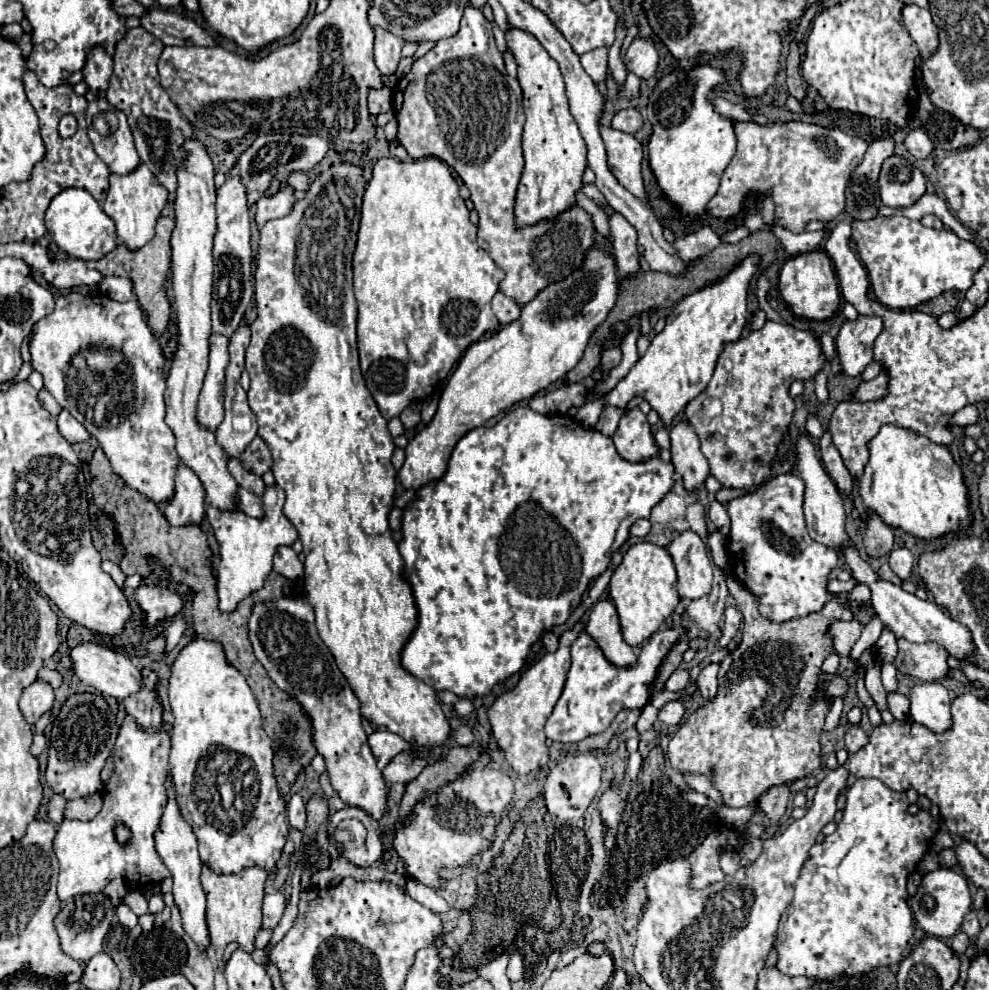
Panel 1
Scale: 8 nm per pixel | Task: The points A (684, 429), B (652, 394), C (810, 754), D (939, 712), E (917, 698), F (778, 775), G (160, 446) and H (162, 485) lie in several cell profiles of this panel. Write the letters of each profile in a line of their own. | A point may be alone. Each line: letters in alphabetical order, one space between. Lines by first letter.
A
B
C F
D E
G H

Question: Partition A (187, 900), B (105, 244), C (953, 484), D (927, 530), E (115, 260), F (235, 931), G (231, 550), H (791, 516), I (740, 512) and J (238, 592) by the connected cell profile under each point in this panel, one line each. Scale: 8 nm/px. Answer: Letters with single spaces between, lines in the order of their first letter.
A
B
C D
E
F
G J
H I

